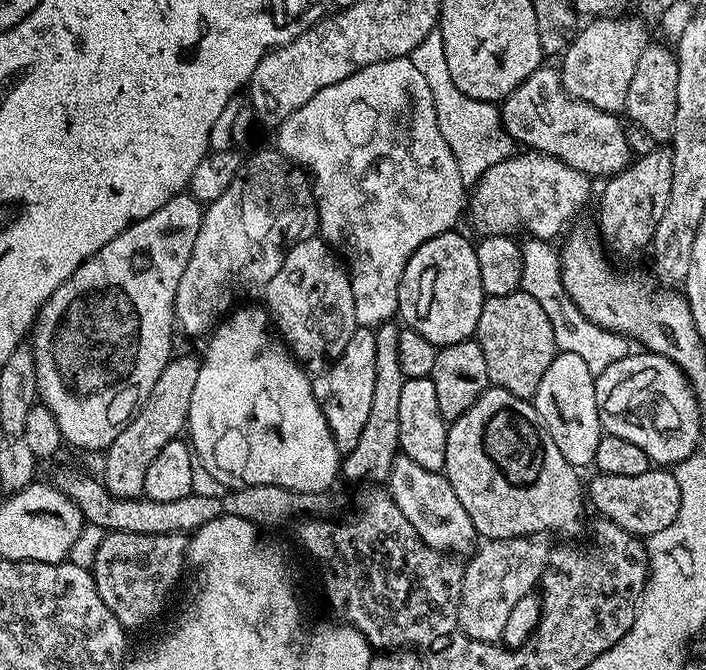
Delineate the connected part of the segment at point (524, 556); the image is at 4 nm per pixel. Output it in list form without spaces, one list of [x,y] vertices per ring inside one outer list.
[[[547,535],[519,536],[505,540],[484,540],[467,557],[468,565],[462,568],[458,580],[460,607],[456,609],[460,619],[459,631],[478,642],[495,644],[503,638],[509,613],[520,598],[534,592],[544,569],[549,567]]]

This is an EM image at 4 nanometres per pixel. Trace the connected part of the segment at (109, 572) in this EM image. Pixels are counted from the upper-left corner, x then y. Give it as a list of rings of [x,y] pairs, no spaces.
[[[108,532],[101,545],[98,546],[96,557],[90,569],[96,580],[98,594],[102,602],[118,618],[125,630],[144,628],[151,620],[156,620],[164,612],[176,583],[180,580],[184,568],[186,572],[186,557],[188,554],[189,537],[175,532],[174,534],[134,534],[133,532]]]

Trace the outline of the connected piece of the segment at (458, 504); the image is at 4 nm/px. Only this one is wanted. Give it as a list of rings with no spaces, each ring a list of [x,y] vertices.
[[[400,454],[397,455],[394,466],[390,470],[386,487],[392,500],[406,514],[410,526],[418,530],[418,534],[430,547],[440,552],[468,554],[477,547],[478,533],[474,522],[470,522],[470,514],[466,514],[466,506],[454,494],[454,486],[450,486],[448,477],[443,472],[422,470],[414,458]]]

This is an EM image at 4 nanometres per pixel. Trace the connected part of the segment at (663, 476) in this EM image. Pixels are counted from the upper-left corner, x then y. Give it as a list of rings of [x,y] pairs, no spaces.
[[[649,470],[646,474],[628,476],[601,472],[593,477],[593,480],[589,484],[587,481],[586,484],[586,496],[591,507],[593,504],[603,519],[622,526],[622,530],[647,538],[661,535],[666,526],[677,523],[682,494],[671,471]]]

